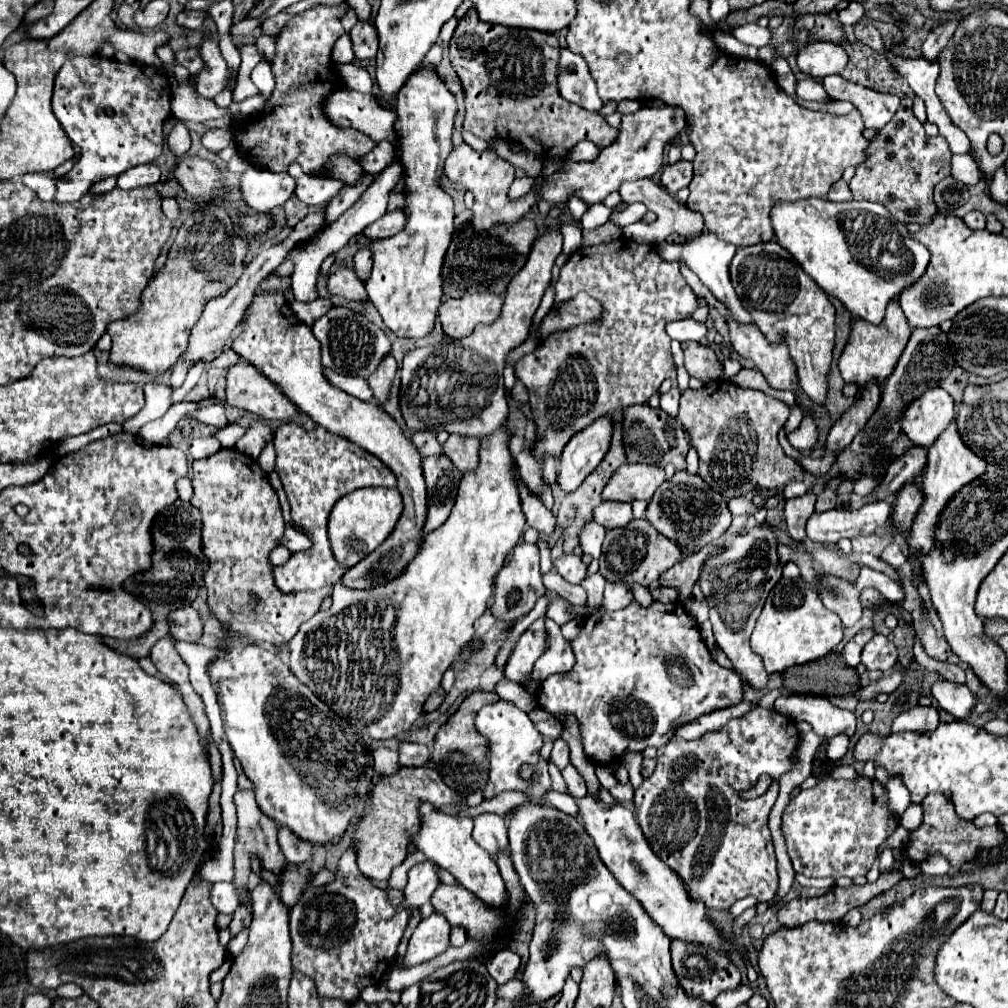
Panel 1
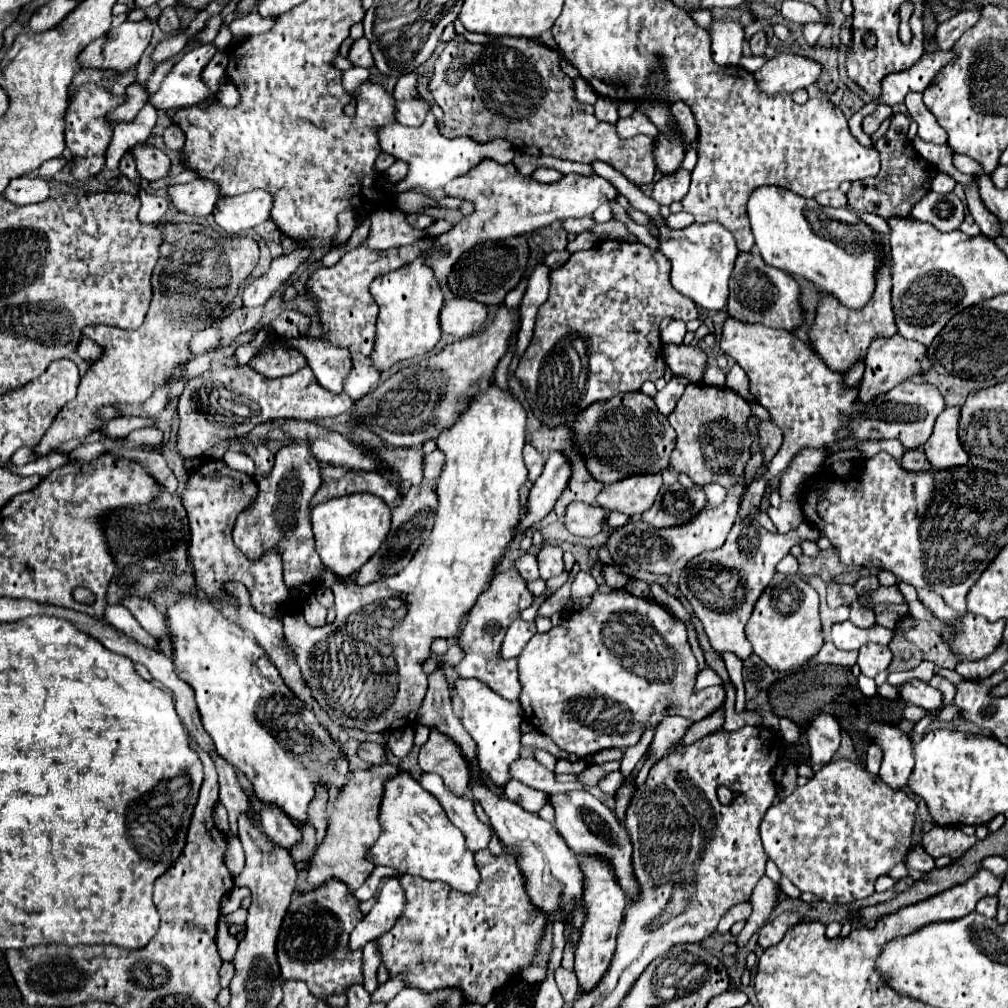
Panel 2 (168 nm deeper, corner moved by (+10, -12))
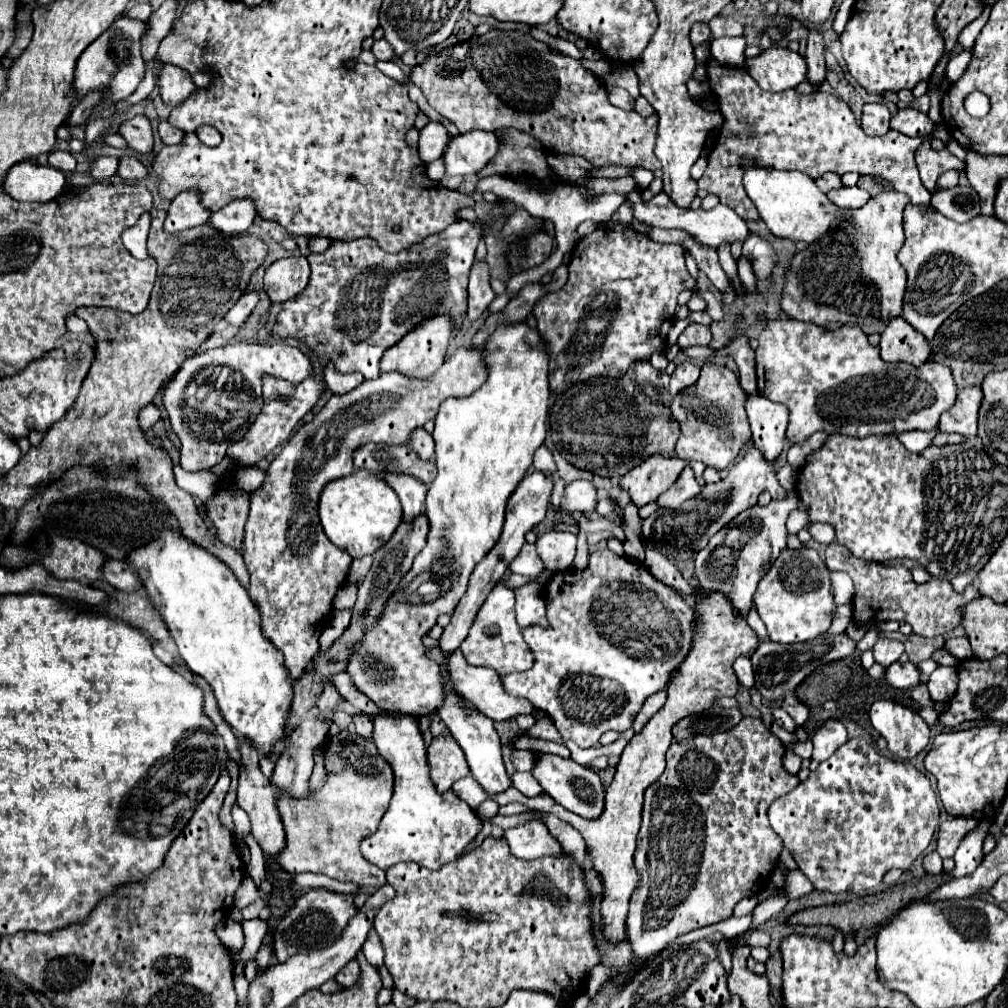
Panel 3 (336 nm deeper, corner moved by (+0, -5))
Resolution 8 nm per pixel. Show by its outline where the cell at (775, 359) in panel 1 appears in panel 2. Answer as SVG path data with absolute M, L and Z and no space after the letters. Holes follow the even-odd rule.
M729 318L723 326L721 350L725 354L729 354L735 362L741 364L741 368L745 370L745 374L749 378L751 394L771 414L771 420L783 430L783 436L785 436L779 452L767 464L767 472L761 478L751 482L749 492L747 492L745 500L741 502L741 512L739 512L741 518L753 518L755 516L755 510L761 504L761 498L763 498L763 492L765 492L769 480L775 478L777 474L781 474L789 466L791 458L801 448L805 448L805 446L809 446L809 448L831 446L833 442L843 438L843 430L857 440L897 438L897 440L903 442L905 448L921 448L933 432L935 418L945 410L943 396L937 390L937 386L933 386L929 382L911 382L911 380L905 380L903 384L895 386L893 390L875 396L875 400L871 400L871 404L859 404L859 384L853 386L853 388L845 386L845 382L843 382L845 374L831 372L831 368L827 368L827 364L823 364L823 358L813 348L809 348L805 342L801 342L795 334L791 334L787 330L767 328L763 324L745 324L745 322L739 322L735 318Z

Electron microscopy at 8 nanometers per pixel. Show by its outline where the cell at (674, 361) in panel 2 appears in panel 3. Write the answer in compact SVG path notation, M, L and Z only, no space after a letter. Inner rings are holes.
M689 325L677 339L677 347L679 349L687 349L687 347L695 347L695 345L709 345L711 343L711 331L705 325Z

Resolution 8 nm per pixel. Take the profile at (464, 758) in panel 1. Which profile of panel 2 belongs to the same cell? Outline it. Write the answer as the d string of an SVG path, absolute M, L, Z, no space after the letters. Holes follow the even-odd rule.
M431 730L429 740L419 752L419 766L423 772L439 774L445 786L457 796L465 796L471 778L469 766L449 736L439 734L439 730Z

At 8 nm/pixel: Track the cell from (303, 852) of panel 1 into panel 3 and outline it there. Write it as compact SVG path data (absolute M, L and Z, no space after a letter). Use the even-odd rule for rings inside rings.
M307 719L299 727L295 727L293 737L289 739L289 755L283 755L275 763L273 771L273 785L277 791L287 791L289 797L303 799L307 795L307 781L313 771L313 749L317 747L317 741L321 741L327 735L327 721L319 719Z

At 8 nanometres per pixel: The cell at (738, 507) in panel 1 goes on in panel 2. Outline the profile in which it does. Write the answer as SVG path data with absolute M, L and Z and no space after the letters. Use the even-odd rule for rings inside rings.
M707 484L707 486L703 486L703 492L705 492L707 502L709 502L711 506L719 506L719 504L725 500L725 496L727 496L725 488L721 488L719 484Z

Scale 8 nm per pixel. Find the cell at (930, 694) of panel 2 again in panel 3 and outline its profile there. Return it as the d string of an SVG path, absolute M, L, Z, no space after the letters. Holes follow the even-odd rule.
M893 663L889 665L889 669L885 669L885 679L897 687L897 689L913 689L917 685L923 683L919 667L915 667L913 663Z

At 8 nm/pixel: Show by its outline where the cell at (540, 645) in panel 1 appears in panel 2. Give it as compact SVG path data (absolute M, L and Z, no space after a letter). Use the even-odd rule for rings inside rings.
M517 618L509 628L507 628L507 634L505 634L505 642L503 642L503 658L515 658L519 656L519 652L523 650L523 646L533 638L533 634L537 632L535 624L533 622L525 622L521 618Z

